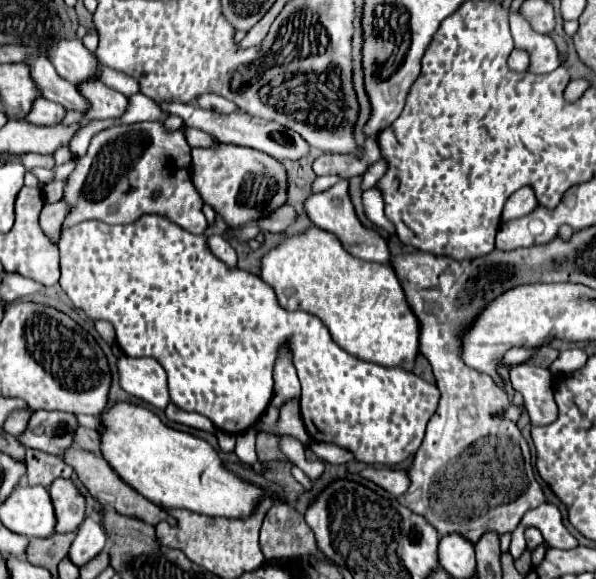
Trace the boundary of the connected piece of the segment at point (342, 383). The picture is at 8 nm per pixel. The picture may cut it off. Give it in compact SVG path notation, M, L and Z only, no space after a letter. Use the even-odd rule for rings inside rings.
M143 215L139 217L135 223L129 225L107 225L103 221L81 221L69 229L65 229L61 233L61 241L59 241L59 251L61 251L61 279L59 285L63 287L63 291L69 295L71 303L81 309L89 319L105 319L109 323L113 323L115 333L117 333L117 343L119 347L129 355L129 357L155 357L167 371L167 383L169 383L169 395L171 401L177 403L181 409L187 411L197 411L205 417L209 417L219 429L227 431L227 433L241 433L245 429L249 429L253 423L259 421L259 417L263 415L265 407L270 404L273 395L274 381L271 377L273 371L273 363L277 357L277 349L279 343L283 343L285 339L289 339L291 349L293 349L293 363L299 375L301 384L301 398L299 400L300 410L307 433L315 439L315 441L323 441L323 443L335 443L343 449L349 449L357 461L363 463L381 463L381 465L397 465L401 461L405 461L407 457L411 457L423 437L425 437L425 427L427 421L431 419L431 415L437 409L437 401L439 401L439 389L427 381L423 381L421 377L413 375L413 373L405 373L403 369L385 369L381 365L357 359L355 355L347 353L345 349L341 349L333 337L329 335L325 323L307 313L307 311L287 311L279 305L275 291L257 275L241 271L241 269L227 269L227 265L223 261L219 261L207 243L207 235L193 235L189 231L185 231L183 227L179 227L177 223L169 221L165 215Z

